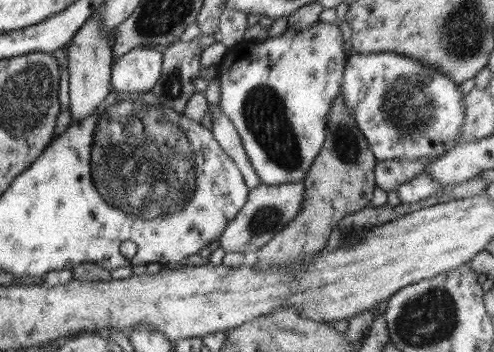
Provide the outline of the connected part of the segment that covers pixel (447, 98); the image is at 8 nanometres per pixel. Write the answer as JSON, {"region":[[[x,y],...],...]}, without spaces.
{"region":[[[355,50],[350,51],[340,93],[344,96],[346,107],[352,112],[359,130],[368,140],[377,162],[394,158],[431,158],[432,162],[456,144],[460,128],[466,119],[464,94],[452,77],[397,53],[361,54]]]}

